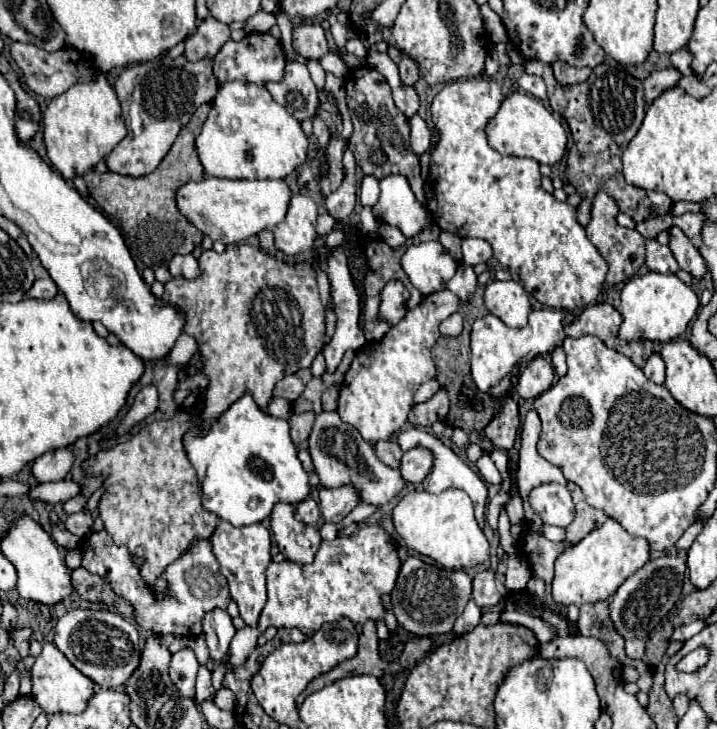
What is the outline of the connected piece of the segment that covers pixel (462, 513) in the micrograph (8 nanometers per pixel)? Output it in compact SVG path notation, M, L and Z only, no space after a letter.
M421 488L413 490L395 506L393 524L407 548L437 560L445 568L469 570L489 558L489 542L473 516L471 498L463 490L447 488L441 494L429 494Z

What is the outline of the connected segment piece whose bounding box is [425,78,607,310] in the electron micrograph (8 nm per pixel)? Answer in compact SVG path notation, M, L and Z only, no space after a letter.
M485 78L451 82L433 98L431 118L439 134L439 142L431 148L431 172L425 182L431 216L445 232L457 234L459 238L473 236L487 240L501 266L517 274L525 290L541 304L565 310L587 306L603 290L607 264L599 250L585 236L585 228L577 222L577 210L567 202L557 202L541 188L539 162L531 158L501 156L487 144L485 124L497 114L501 100L501 84Z

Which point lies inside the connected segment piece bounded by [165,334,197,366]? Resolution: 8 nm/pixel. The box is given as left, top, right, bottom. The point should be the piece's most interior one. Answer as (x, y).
(185, 348)

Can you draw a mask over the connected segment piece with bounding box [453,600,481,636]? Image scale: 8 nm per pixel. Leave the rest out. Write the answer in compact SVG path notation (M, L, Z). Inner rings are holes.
M469 600L467 606L465 606L465 610L463 610L463 614L457 618L453 630L459 636L467 634L467 632L471 632L479 624L479 620L481 620L481 610L477 608L477 604L473 600Z

